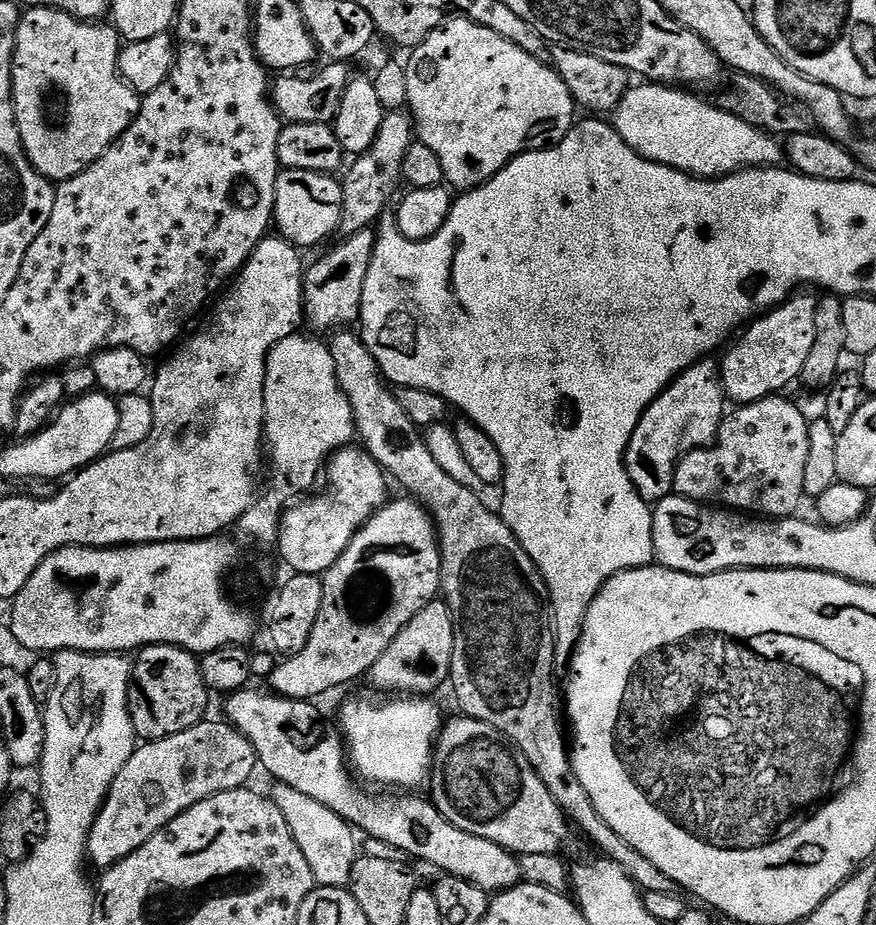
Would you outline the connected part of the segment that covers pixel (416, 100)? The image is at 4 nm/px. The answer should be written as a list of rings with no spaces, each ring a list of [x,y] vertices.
[[[457,18],[435,28],[419,46],[411,49],[409,56],[412,57],[406,60],[406,108],[419,143],[430,146],[438,154],[445,181],[453,189],[480,188],[524,152],[559,144],[568,137],[577,119],[577,101],[555,67],[526,54],[514,42],[498,38],[494,30],[486,30],[469,20]]]

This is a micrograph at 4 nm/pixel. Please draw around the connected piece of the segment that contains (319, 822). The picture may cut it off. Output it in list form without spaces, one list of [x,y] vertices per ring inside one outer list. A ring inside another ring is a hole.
[[[279,782],[272,787],[274,788],[268,792],[269,797],[282,810],[299,849],[310,865],[317,885],[323,888],[347,887],[350,874],[353,872],[353,864],[358,858],[358,840],[356,844],[356,834],[352,826],[320,802],[302,794],[301,791],[294,790],[293,787]]]

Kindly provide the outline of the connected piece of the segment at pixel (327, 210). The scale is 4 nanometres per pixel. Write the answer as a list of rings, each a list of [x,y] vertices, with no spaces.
[[[284,168],[276,178],[276,210],[274,224],[279,235],[301,249],[320,244],[339,229],[342,218],[343,183],[327,172],[311,172],[301,168]]]

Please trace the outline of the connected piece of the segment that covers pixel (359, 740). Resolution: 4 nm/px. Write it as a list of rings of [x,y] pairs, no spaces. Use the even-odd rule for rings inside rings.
[[[432,698],[385,700],[388,701],[380,705],[372,700],[345,702],[338,724],[342,729],[348,759],[361,781],[393,784],[396,790],[418,790],[414,788],[423,784],[425,787],[430,780],[434,745],[442,727],[440,708]]]

